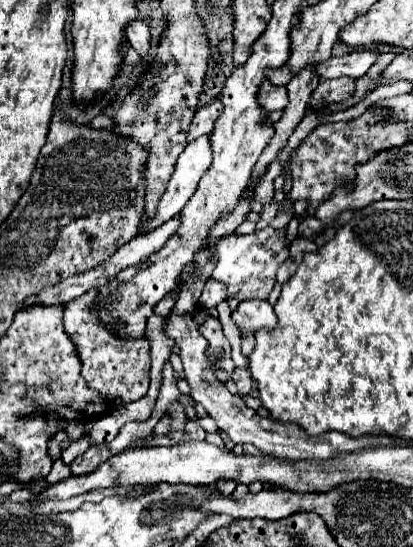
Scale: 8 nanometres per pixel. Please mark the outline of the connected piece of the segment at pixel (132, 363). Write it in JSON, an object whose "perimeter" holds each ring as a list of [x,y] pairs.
{"perimeter":[[[90,290],[68,302],[64,310],[64,326],[80,354],[82,376],[88,388],[104,394],[112,406],[140,400],[146,396],[150,386],[150,344],[144,338],[128,340],[108,332],[90,310],[90,304],[96,302],[94,298],[98,298],[98,292]]]}

